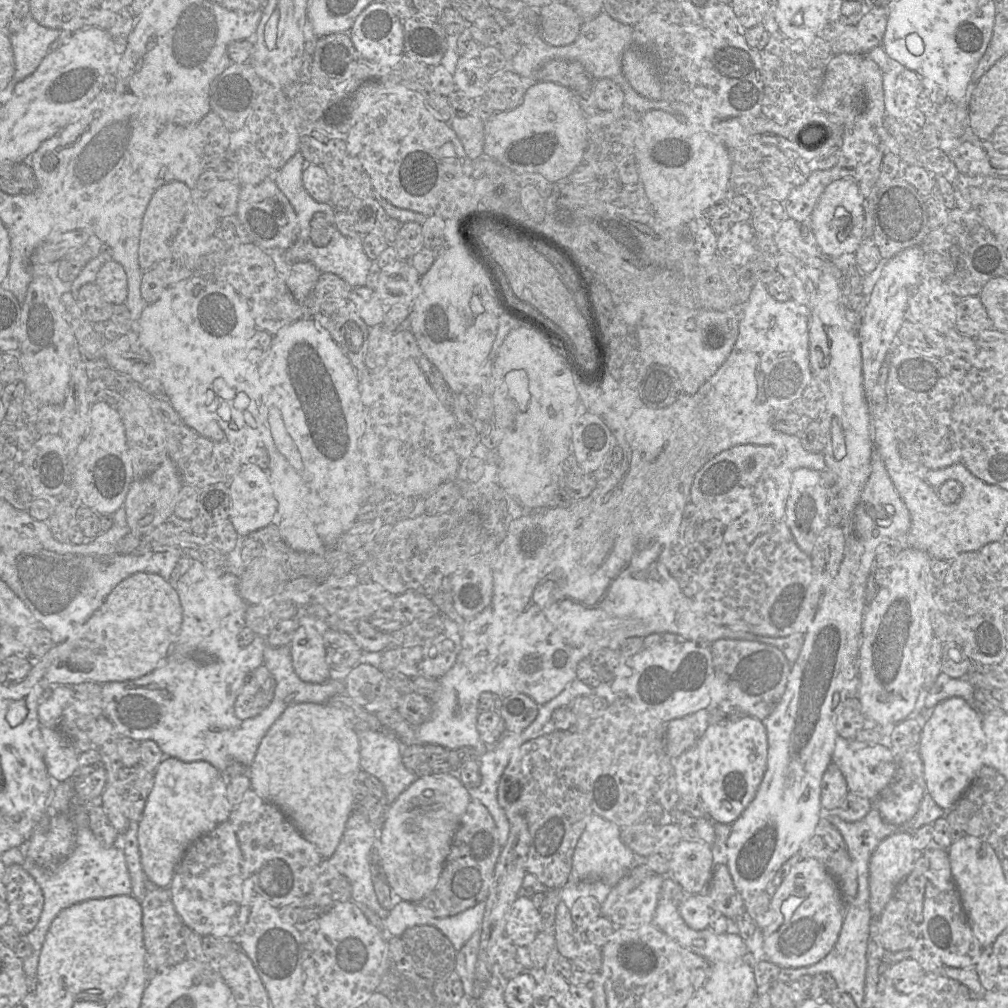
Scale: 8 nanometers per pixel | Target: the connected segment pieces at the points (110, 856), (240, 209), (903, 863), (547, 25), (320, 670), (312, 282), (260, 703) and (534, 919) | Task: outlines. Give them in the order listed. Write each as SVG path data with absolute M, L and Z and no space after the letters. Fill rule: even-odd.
M72 780L56 783L48 793L48 806L43 818L32 831L29 849L24 854L23 868L37 881L44 895L44 905L41 916L35 928L27 935L27 941L32 947L31 954L24 959L23 968L27 978L34 982L40 959L41 950L50 926L58 914L82 901L93 898L106 898L132 895L132 884L128 872L125 855L118 845L106 847L89 828L88 805L90 803L74 803ZM58 814L69 814L75 829L73 848L70 854L55 867L41 867L37 856L46 841L46 831L50 818Z
M273 177L256 185L240 185L236 216L252 242L264 250L287 250L297 239L296 213L275 184Z
M900 829L889 835L871 856L869 889L873 920L881 915L899 884L915 867L912 833Z
M551 3L538 9L540 36L552 46L565 46L576 40L583 20L567 3Z
M300 624L290 643L293 668L304 682L324 683L331 678L320 624Z
M295 262L290 265L286 285L298 302L306 302L318 281L321 272L311 262Z
M261 665L247 678L234 704L238 719L253 718L264 711L274 697L276 682L271 672Z
M518 896L505 916L504 934L516 947L524 947L534 941L541 932L541 918L531 898Z

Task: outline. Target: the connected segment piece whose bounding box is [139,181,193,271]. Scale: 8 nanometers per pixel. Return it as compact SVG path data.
M170 181L156 190L145 211L139 244L139 265L143 271L151 269L166 257L176 235L193 191L183 182Z

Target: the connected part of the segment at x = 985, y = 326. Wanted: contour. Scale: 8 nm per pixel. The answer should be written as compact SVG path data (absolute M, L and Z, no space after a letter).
M979 296L958 299L955 328L975 339L983 331L995 329Z

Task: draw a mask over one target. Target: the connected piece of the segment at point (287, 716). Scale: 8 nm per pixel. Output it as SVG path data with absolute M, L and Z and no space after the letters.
M299 703L288 706L274 722L262 739L252 764L247 769L251 788L258 796L275 805L295 825L297 830L308 840L324 858L330 858L335 852L345 830L346 822L354 811L354 786L362 769L360 767L360 744L357 731L345 719L342 710L326 703Z

